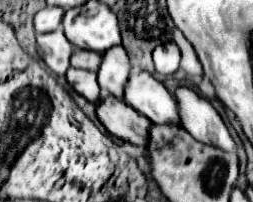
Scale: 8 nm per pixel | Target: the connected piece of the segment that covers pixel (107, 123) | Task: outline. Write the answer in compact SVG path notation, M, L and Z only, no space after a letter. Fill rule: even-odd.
M113 96L103 98L97 106L97 118L107 128L107 132L117 136L119 140L147 148L151 120L129 108L123 100L117 100Z

